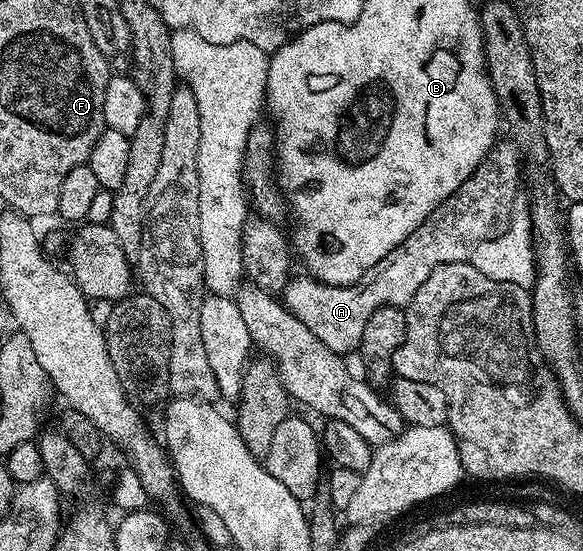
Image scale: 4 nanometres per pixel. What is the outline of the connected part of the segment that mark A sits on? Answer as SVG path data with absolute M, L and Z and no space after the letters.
M508 139L499 140L488 151L480 167L476 167L476 171L472 171L472 175L468 175L468 179L460 183L458 190L448 199L444 199L444 203L440 203L440 207L436 207L436 211L432 211L432 215L428 215L428 219L424 219L424 223L420 223L420 227L416 227L416 231L412 231L412 235L408 235L408 239L404 239L404 243L396 247L396 251L380 259L380 263L376 263L376 267L372 267L372 271L363 275L356 284L329 285L309 275L294 275L286 282L280 300L292 315L296 315L296 319L304 323L304 327L308 327L308 331L312 331L312 335L316 335L316 339L320 339L320 343L324 343L324 347L339 355L347 355L346 353L352 352L353 349L355 352L362 344L364 326L368 324L368 319L372 319L376 310L385 305L406 306L412 295L420 291L420 283L424 283L424 279L428 279L428 275L432 275L436 267L444 263L467 260L480 242L489 241L496 231L507 224L518 197L518 185L520 189L518 149Z

